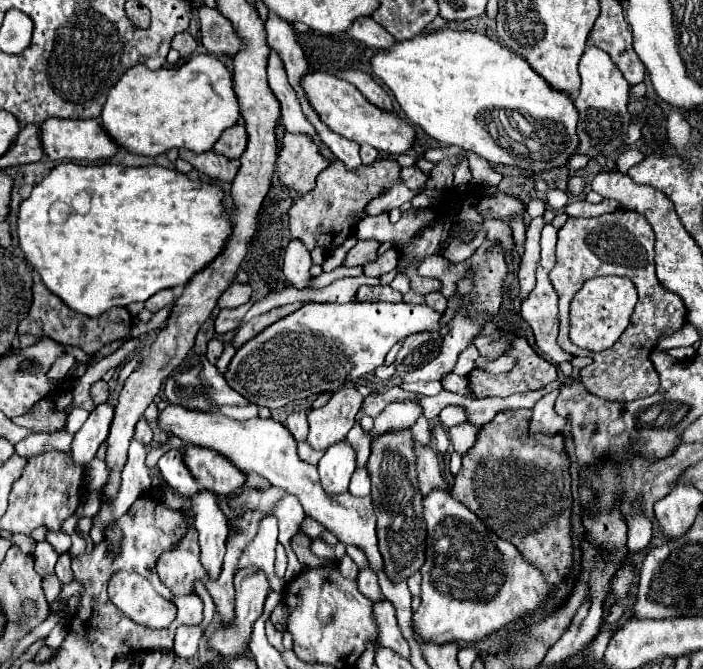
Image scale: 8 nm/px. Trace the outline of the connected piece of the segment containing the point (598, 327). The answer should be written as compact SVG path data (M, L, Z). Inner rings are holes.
M591 277L583 283L571 301L569 309L569 337L577 347L589 351L605 351L611 347L613 335L613 309L633 309L637 295L627 277Z

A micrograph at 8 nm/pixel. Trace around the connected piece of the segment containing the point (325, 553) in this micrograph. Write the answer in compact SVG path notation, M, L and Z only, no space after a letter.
M319 537L319 539L311 539L311 551L313 551L319 559L339 561L339 559L345 555L345 545L343 545L343 543L329 545L329 543L325 543L325 541Z

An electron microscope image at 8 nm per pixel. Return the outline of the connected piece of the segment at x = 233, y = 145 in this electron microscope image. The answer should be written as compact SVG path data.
M237 123L237 125L233 125L233 127L229 127L221 133L219 141L213 145L213 151L217 155L233 159L233 157L239 157L245 151L245 145L247 145L245 127L243 127L243 123Z

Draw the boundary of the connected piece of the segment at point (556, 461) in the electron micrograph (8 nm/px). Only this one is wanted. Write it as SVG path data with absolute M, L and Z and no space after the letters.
M499 411L493 421L485 423L479 429L475 445L463 455L463 467L455 475L451 495L467 505L491 531L501 539L513 543L523 559L537 567L545 581L551 581L553 567L559 571L559 577L565 577L571 571L571 475L569 475L569 455L561 435L529 435L527 421L531 411Z

